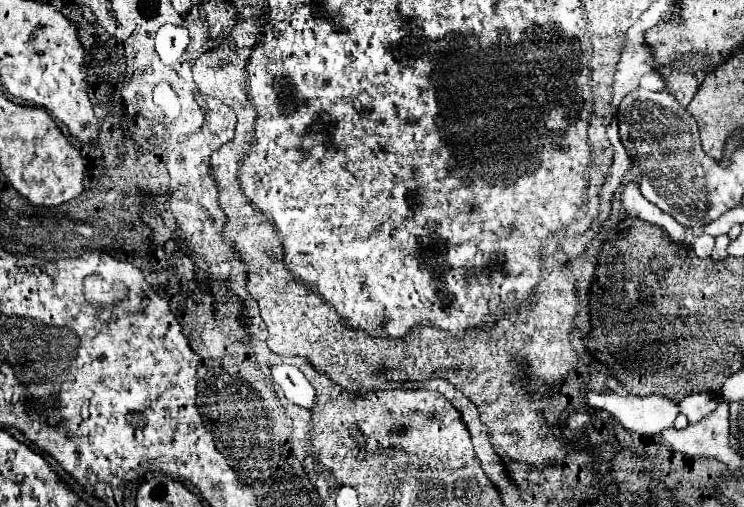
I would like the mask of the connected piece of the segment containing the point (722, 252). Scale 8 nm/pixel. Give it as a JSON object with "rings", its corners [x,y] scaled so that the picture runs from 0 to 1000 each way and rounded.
{"rings":[[[965,464],[962,467],[962,483],[960,483],[960,503],[957,503],[957,511],[962,511],[962,515],[970,515],[970,511],[976,511],[976,487],[978,487],[978,467],[976,464]]]}

